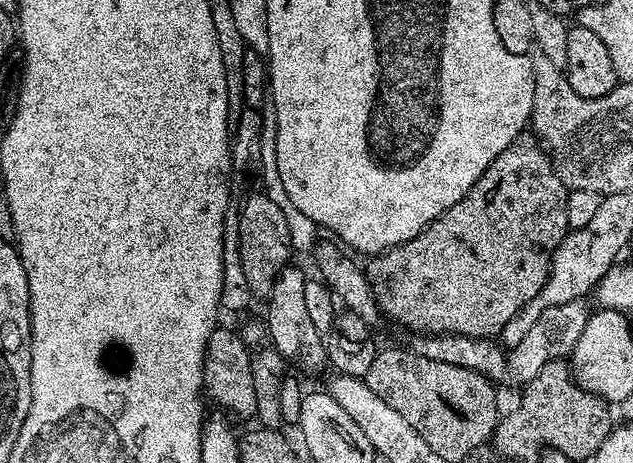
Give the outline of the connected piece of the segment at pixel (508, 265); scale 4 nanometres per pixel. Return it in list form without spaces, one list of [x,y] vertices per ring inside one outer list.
[[[526,130],[519,132],[508,150],[496,154],[488,170],[480,174],[472,190],[456,206],[440,214],[416,238],[371,255],[367,259],[370,261],[365,261],[364,271],[383,317],[417,334],[439,336],[447,332],[472,338],[497,337],[522,307],[540,294],[550,276],[554,251],[570,228],[567,195],[566,184],[560,182],[550,154],[538,137]]]

